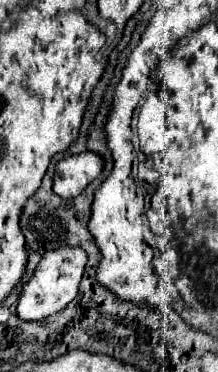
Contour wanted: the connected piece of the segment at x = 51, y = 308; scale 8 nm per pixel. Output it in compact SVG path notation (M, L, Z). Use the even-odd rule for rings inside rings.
M57 248L47 252L41 258L33 278L21 290L21 296L17 302L17 316L27 322L37 322L63 310L77 296L85 264L87 264L87 254L81 248Z

